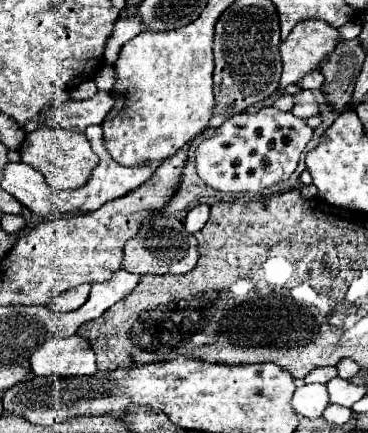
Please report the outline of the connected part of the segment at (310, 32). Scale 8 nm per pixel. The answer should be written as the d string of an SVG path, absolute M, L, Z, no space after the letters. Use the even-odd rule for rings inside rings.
M305 20L297 24L289 38L281 42L281 60L283 60L283 74L279 88L285 88L287 84L295 84L301 76L305 76L311 70L319 68L319 62L329 56L335 46L341 42L337 28L317 22L317 20Z

